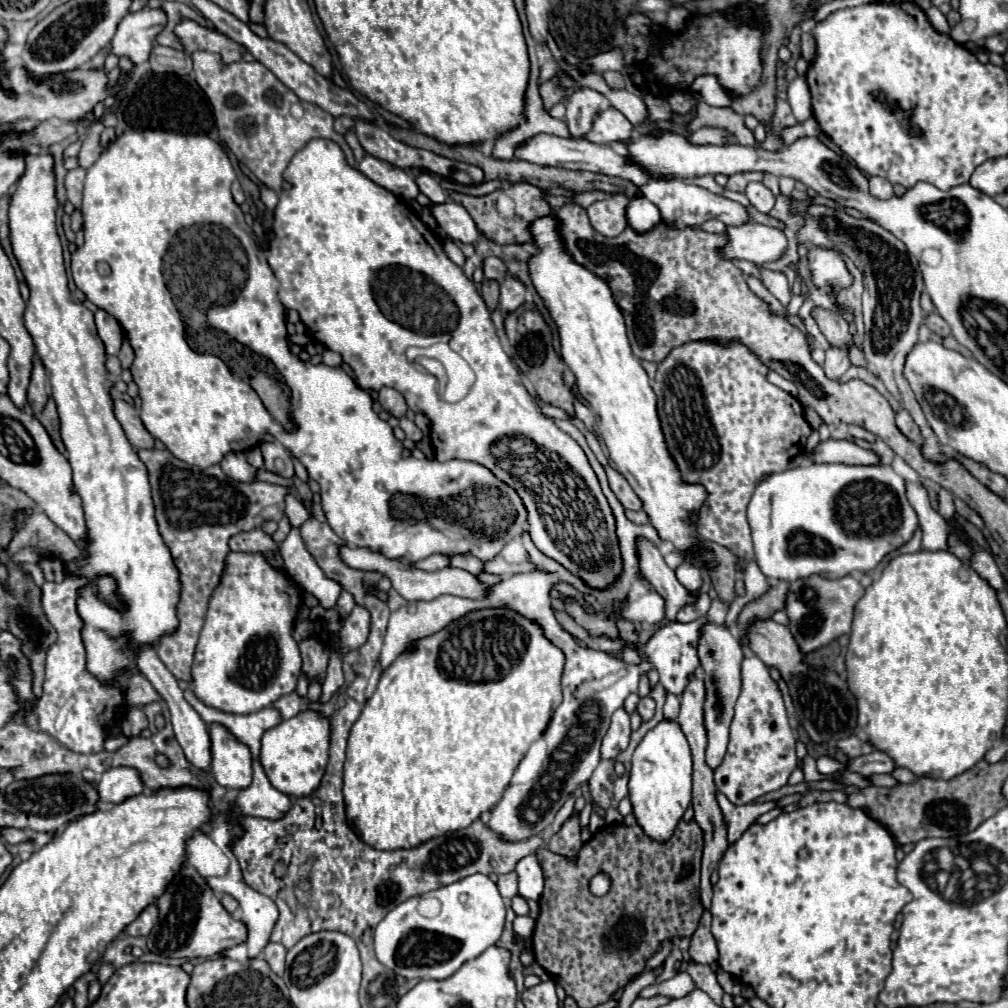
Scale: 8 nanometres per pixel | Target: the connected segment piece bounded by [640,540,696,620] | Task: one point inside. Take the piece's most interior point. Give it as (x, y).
(661, 577)

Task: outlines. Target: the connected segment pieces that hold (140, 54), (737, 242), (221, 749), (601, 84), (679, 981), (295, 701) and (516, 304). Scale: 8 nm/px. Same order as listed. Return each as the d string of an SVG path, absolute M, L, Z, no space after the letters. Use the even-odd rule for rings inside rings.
M142 8L134 14L126 14L110 42L110 54L118 58L126 56L132 64L144 64L150 58L152 40L164 24L166 16L162 10Z
M744 222L740 226L726 226L726 244L720 254L726 260L748 260L766 264L778 260L786 250L786 236L778 228L770 228L756 222Z
M212 724L212 776L224 788L244 790L252 782L252 756L226 728Z
M592 76L592 80L588 80L588 88L602 92L610 100L610 104L616 110L620 110L634 126L642 124L642 120L646 118L646 104L640 96L636 96L628 90L610 90L602 76Z
M680 972L676 974L672 980L656 984L656 986L648 986L644 988L639 994L639 997L650 998L653 996L668 996L668 998L684 998L688 992L696 990L694 980L690 978L688 972Z
M296 692L288 694L288 696L282 696L280 700L276 700L272 704L272 708L276 708L282 716L282 720L290 720L292 716L296 716L298 712L304 710L304 698L300 698Z
M506 278L502 284L500 284L500 312L502 316L508 316L512 314L516 308L520 308L524 304L524 294L526 294L526 288L524 284L518 280L518 278Z

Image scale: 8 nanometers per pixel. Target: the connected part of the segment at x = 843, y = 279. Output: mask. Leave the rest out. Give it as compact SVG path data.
M814 246L808 252L806 260L808 260L810 280L812 280L814 288L826 288L832 296L836 296L840 290L852 286L854 276L850 274L850 270L838 250Z

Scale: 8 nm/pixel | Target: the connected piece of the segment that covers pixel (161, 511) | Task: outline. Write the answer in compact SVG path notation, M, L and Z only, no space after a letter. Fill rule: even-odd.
M138 450L138 456L148 468L158 528L180 572L182 586L180 602L176 606L178 628L158 640L156 652L176 678L190 680L194 648L198 642L198 634L204 626L210 596L220 584L226 568L226 556L230 554L228 540L238 532L262 526L266 520L278 522L280 506L284 516L284 494L288 492L288 488L258 480L250 484L234 482L222 472L220 464L196 468L184 464L182 460L176 460L168 450Z

